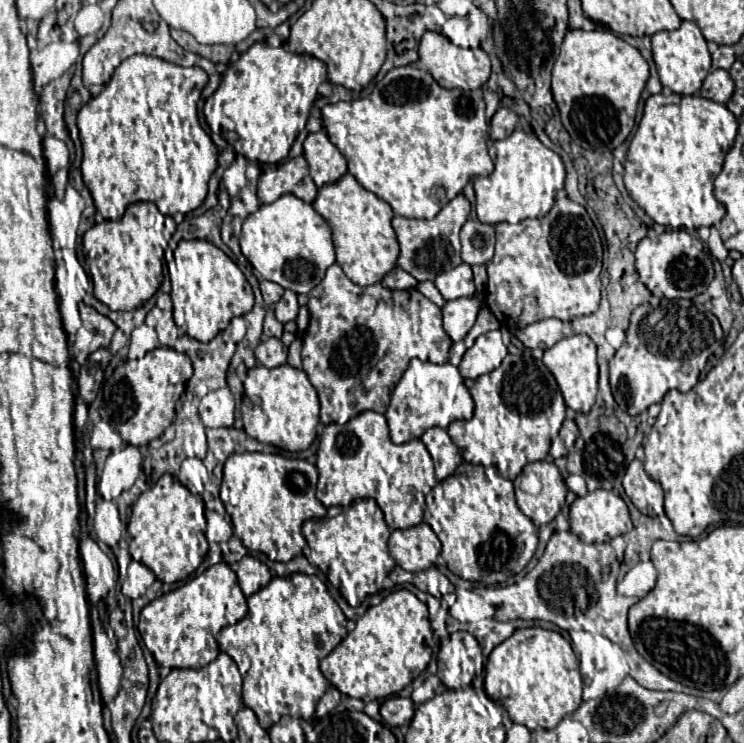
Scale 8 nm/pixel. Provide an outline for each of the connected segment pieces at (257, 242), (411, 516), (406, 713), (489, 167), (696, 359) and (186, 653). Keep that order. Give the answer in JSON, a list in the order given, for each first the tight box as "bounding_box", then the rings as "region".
[{"bounding_box":[240,194,336,294],"region":[[[292,194],[280,196],[272,204],[262,204],[244,220],[240,248],[262,278],[296,294],[308,294],[320,284],[326,268],[336,262],[332,234],[326,220],[312,208],[312,204],[306,204]]]},{"bounding_box":[316,412,438,528],"region":[[[362,412],[356,418],[352,418],[346,424],[328,424],[324,426],[324,432],[320,434],[320,446],[318,446],[318,490],[316,498],[328,508],[328,506],[348,506],[356,498],[374,498],[378,506],[382,508],[386,522],[390,528],[412,528],[422,522],[426,496],[430,490],[438,484],[434,476],[434,464],[432,458],[424,446],[422,440],[412,440],[410,448],[396,446],[390,440],[390,430],[386,424],[384,414],[378,412]]]},{"bounding_box":[380,696,414,726],"region":[[[390,696],[380,704],[380,714],[386,726],[404,726],[414,716],[414,702],[402,696]]]},{"bounding_box":[322,66,494,220],"region":[[[402,66],[402,68],[392,68],[372,90],[370,96],[360,98],[360,100],[352,100],[352,102],[336,102],[336,104],[326,104],[322,108],[322,122],[324,122],[324,130],[330,138],[330,142],[342,152],[342,156],[348,162],[348,170],[350,174],[370,192],[374,192],[378,198],[382,198],[384,202],[388,202],[392,206],[392,210],[422,210],[422,220],[430,220],[434,218],[440,208],[450,202],[456,194],[462,192],[462,188],[466,186],[468,180],[472,180],[474,176],[488,176],[494,170],[494,164],[488,156],[488,148],[486,148],[486,132],[488,132],[488,122],[484,116],[484,100],[482,100],[482,90],[470,90],[470,92],[462,92],[462,90],[446,90],[442,86],[438,86],[438,82],[426,72],[420,70],[416,66]]]},{"bounding_box":[610,298,724,416],"region":[[[662,298],[656,308],[652,308],[650,304],[638,306],[632,312],[630,326],[626,330],[626,342],[616,350],[616,354],[610,360],[610,386],[614,400],[624,412],[628,412],[630,416],[638,416],[648,406],[662,402],[664,394],[672,388],[680,392],[688,392],[698,382],[698,376],[712,354],[712,348],[718,344],[718,340],[722,340],[722,336],[724,334],[716,316],[708,312],[704,304],[698,304],[694,300]]]},{"bounding_box":[138,562,248,668],"region":[[[226,562],[214,564],[210,568],[206,568],[200,576],[188,580],[184,586],[162,594],[160,598],[152,600],[148,606],[142,608],[140,614],[140,622],[138,622],[138,632],[142,634],[142,640],[146,644],[146,648],[152,652],[152,656],[156,658],[158,666],[164,668],[202,668],[208,662],[216,660],[216,656],[220,654],[218,650],[218,642],[216,642],[216,634],[228,626],[228,624],[236,624],[238,620],[242,620],[248,612],[246,606],[246,596],[242,594],[236,574],[230,570],[230,566]]]}]

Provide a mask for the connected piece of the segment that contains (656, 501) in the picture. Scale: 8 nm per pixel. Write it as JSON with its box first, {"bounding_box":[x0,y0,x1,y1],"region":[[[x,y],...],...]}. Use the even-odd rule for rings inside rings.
{"bounding_box":[624,458,664,516],"region":[[[636,458],[630,462],[626,474],[624,474],[624,490],[626,496],[632,500],[632,504],[648,516],[662,516],[664,508],[662,508],[662,488],[658,482],[654,482],[646,472],[642,462]]]}

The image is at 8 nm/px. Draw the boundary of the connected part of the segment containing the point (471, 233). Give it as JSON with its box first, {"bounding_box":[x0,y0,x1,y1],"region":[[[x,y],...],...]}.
{"bounding_box":[460,220,494,266],"region":[[[468,220],[460,230],[462,260],[470,266],[486,264],[494,256],[494,226],[480,220]]]}

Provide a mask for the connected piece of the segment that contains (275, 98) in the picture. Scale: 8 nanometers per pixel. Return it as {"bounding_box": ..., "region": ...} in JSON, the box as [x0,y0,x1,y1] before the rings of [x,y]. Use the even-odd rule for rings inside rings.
{"bounding_box":[204,42,326,164],"region":[[[268,42],[252,44],[240,58],[228,64],[228,70],[222,74],[218,90],[204,102],[204,118],[212,134],[222,136],[238,154],[246,160],[260,164],[274,164],[288,156],[290,146],[294,144],[300,130],[304,130],[310,106],[318,96],[318,86],[326,80],[326,66],[314,56],[292,54],[284,48],[274,48]]]}

